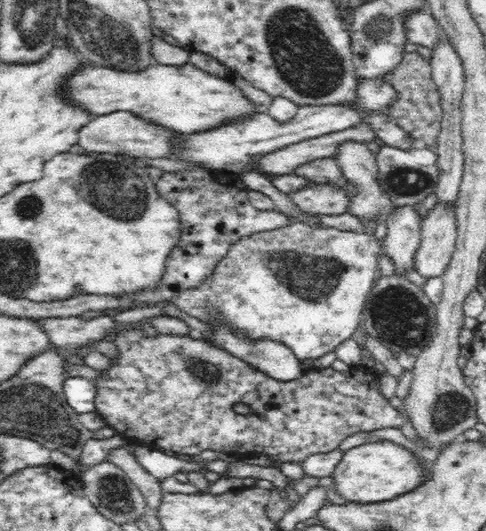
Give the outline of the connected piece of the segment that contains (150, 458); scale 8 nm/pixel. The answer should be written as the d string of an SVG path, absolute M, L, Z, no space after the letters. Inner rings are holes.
M129 444L124 446L131 454L132 458L136 457L136 461L152 474L159 482L169 477L173 477L177 472L192 474L202 472L202 466L198 462L192 460L190 462L166 456L162 450L154 449L151 446L140 446Z

